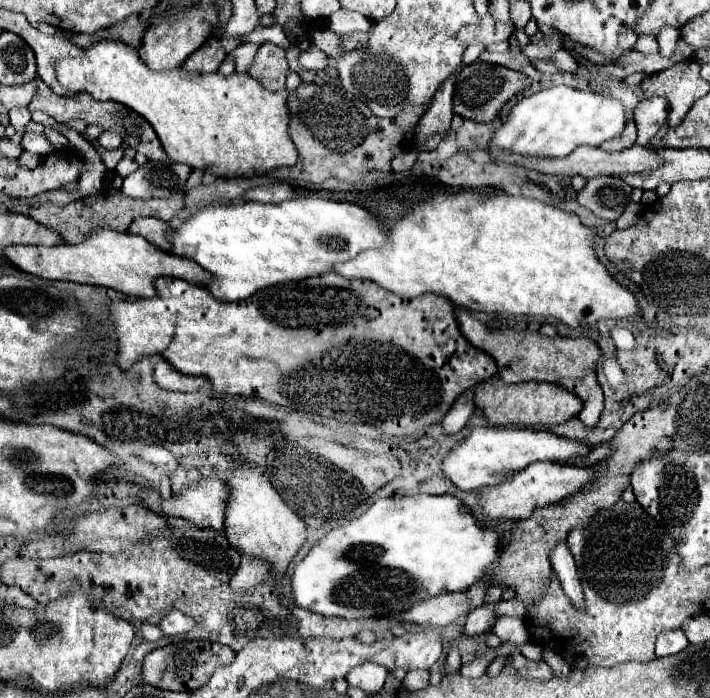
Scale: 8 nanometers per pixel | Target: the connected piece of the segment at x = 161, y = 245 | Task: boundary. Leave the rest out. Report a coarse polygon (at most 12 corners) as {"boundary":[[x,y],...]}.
{"boundary":[[135,218],[127,232],[169,252],[169,226],[157,218]]}

